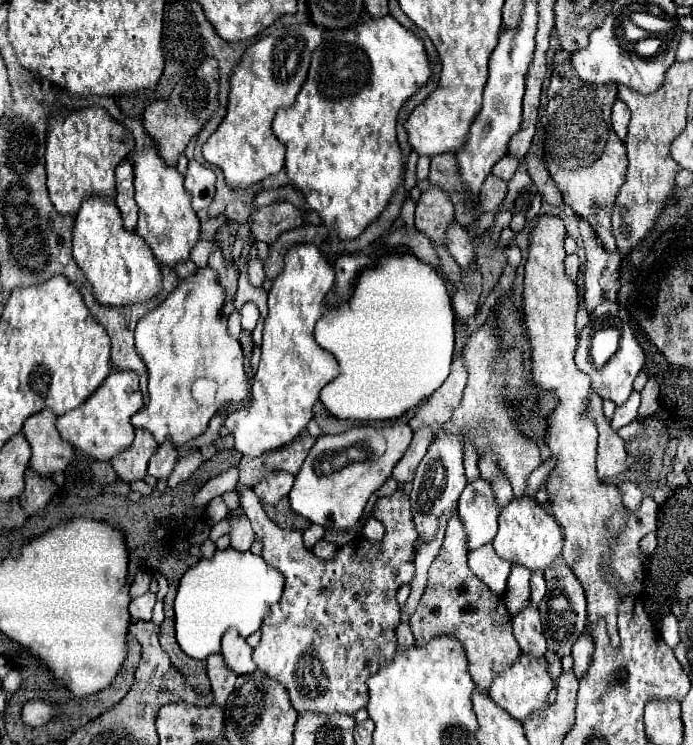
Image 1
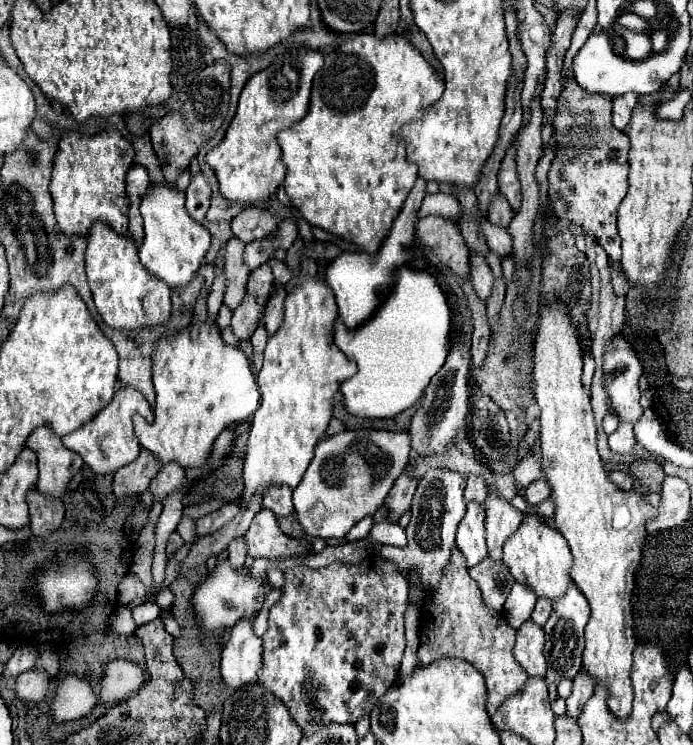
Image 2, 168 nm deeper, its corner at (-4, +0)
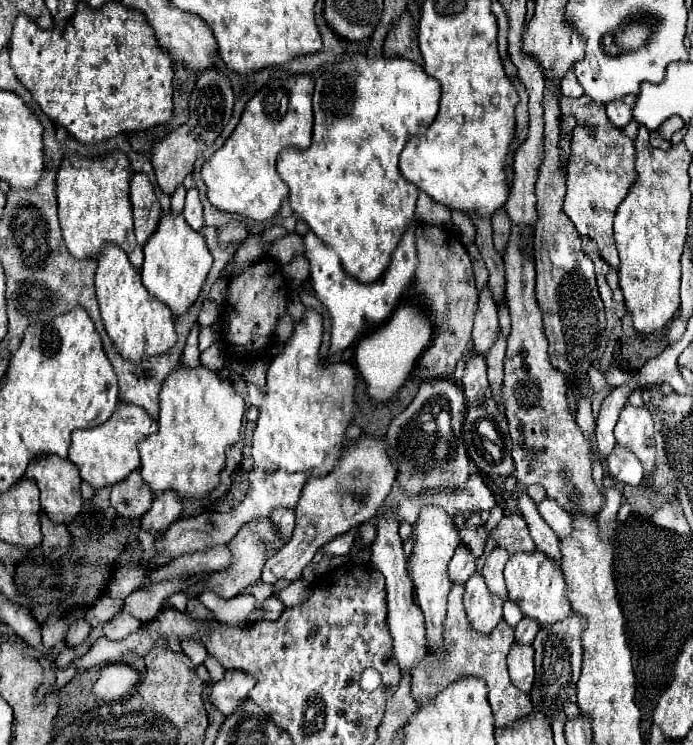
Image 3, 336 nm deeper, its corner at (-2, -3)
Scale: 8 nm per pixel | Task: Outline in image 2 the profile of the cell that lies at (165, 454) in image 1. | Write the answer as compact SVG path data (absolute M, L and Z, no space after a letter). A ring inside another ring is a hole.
M171 461L171 463L167 463L167 465L163 465L159 469L159 473L153 477L149 489L151 489L153 497L161 497L163 499L165 495L173 493L175 489L181 489L183 477L185 477L183 467L177 461Z

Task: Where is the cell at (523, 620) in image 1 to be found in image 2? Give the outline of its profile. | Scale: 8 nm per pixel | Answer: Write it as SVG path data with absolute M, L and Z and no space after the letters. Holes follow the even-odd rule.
M523 623L517 629L517 643L513 647L513 655L527 675L539 675L539 677L545 675L547 661L543 655L543 645L545 645L545 631L541 625Z

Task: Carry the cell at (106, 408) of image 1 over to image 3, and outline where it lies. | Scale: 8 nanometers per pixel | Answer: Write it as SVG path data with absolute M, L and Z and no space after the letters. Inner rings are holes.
M121 402L113 416L103 424L95 426L91 430L75 430L71 448L69 448L69 460L79 468L79 474L85 482L89 482L95 490L103 486L113 486L121 480L125 480L133 470L139 468L139 452L137 442L157 432L157 422L143 412L143 408L135 404Z

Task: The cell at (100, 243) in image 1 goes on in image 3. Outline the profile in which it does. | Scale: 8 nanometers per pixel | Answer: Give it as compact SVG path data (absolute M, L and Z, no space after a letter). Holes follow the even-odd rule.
M105 246L99 254L99 266L95 274L95 290L97 300L101 308L101 316L105 322L105 330L113 342L113 348L131 362L139 362L147 356L159 356L165 354L175 342L175 322L171 312L159 304L159 300L151 298L149 292L145 292L141 284L139 270L129 264L127 254L121 248Z

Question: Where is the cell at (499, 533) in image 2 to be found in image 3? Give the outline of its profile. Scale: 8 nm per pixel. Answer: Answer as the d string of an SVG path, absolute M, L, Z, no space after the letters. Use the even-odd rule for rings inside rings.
M493 548L485 560L485 566L483 566L483 578L485 578L485 584L487 588L497 594L503 602L507 600L507 588L505 588L505 580L503 580L503 568L505 568L505 562L507 562L507 552L503 552L501 548Z

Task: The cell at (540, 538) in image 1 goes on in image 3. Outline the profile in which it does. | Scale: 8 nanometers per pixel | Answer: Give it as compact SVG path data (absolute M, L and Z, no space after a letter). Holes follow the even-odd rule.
M539 550L519 552L511 556L505 566L505 582L509 590L509 600L521 608L523 616L537 620L541 628L557 620L563 620L571 614L571 606L567 604L567 596L565 596L567 584L565 584L563 572L555 572L555 568L551 568L551 560L541 556Z

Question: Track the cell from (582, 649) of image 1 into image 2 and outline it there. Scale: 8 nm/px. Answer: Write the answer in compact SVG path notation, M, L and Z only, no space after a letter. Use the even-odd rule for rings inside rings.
M579 671L573 679L573 691L571 695L567 697L567 713L573 715L573 717L579 717L585 701L593 695L593 687L595 687L595 681L589 673L585 671Z

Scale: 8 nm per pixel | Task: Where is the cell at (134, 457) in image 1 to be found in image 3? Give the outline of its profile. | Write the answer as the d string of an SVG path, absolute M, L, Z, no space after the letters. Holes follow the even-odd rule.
M139 470L131 472L131 476L127 476L127 480L115 484L111 490L113 508L117 510L119 516L123 516L127 520L141 518L151 508L151 502L153 502L153 494L143 484Z

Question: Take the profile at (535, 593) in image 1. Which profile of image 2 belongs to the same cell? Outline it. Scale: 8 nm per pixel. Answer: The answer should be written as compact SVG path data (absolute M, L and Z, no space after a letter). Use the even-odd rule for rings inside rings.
M539 597L537 605L535 605L533 613L531 613L531 621L535 621L537 625L545 625L549 613L551 613L551 601L545 599L545 597Z

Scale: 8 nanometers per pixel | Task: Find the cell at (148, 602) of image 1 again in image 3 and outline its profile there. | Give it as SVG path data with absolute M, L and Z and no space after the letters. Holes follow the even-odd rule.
M119 612L113 620L109 620L105 626L103 626L103 632L101 636L107 638L107 640L119 640L119 638L125 638L129 636L131 632L139 630L141 628L141 622L135 620L133 616L127 616L127 612Z

